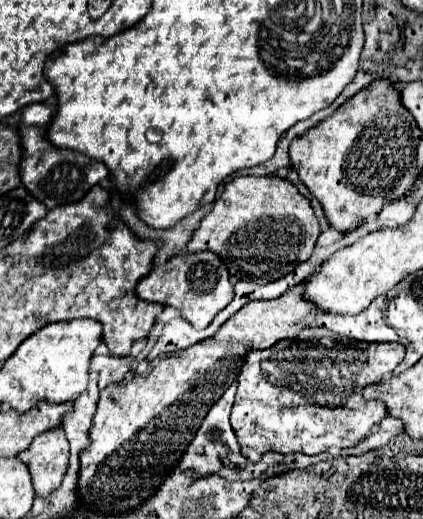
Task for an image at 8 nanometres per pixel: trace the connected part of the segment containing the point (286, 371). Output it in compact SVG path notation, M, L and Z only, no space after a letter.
M311 327L311 329L305 329L299 337L295 339L285 339L285 341L279 341L275 343L273 347L269 349L263 349L263 351L251 351L243 363L243 369L239 373L239 389L237 389L237 395L235 395L235 405L231 409L231 427L241 443L241 449L243 449L243 455L251 461L259 461L263 453L267 451L279 451L279 453L293 453L293 451L299 451L299 453L305 453L305 455L317 455L317 453L323 453L325 449L331 449L331 447L353 447L357 443L361 443L369 433L371 429L383 419L387 417L387 407L385 403L381 401L367 401L363 397L363 389L367 385L373 385L373 383L379 383L383 381L383 377L387 373L391 373L401 361L405 359L405 347L401 347L401 343L363 343L363 341L355 341L355 339L349 339L349 337L339 337L331 331L323 331L321 337L317 337L317 327Z

